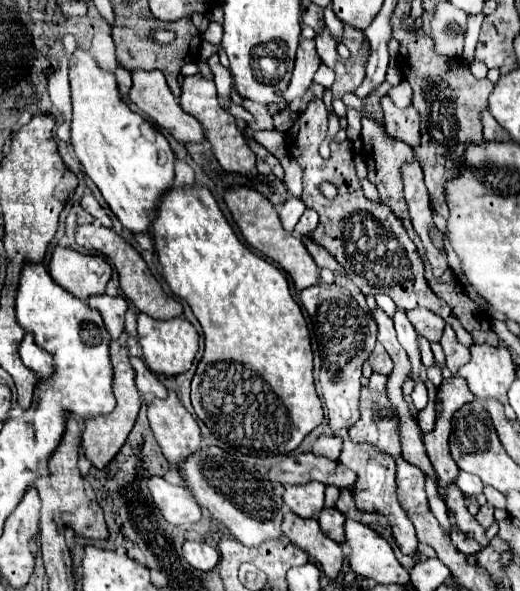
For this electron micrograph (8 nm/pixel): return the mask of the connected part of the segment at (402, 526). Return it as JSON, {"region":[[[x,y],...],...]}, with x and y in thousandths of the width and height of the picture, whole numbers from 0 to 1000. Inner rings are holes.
{"region":[[[654,726],[646,736],[662,743],[662,763],[654,770],[654,783],[662,783],[665,790],[673,790],[688,800],[688,831],[681,834],[685,858],[696,861],[696,865],[735,868],[746,878],[750,892],[754,892],[754,902],[758,902],[758,912],[762,912],[762,922],[769,926],[769,932],[777,939],[796,942],[800,929],[804,929],[804,909],[796,909],[796,892],[788,888],[788,878],[781,875],[781,868],[773,868],[773,858],[765,854],[762,814],[758,814],[758,800],[762,800],[758,777],[750,770],[727,766],[727,760],[719,760],[719,753],[685,753],[685,750],[677,750],[665,726]]]}

